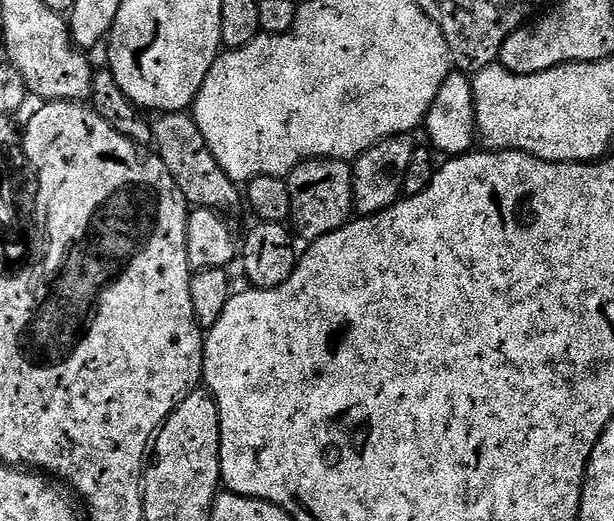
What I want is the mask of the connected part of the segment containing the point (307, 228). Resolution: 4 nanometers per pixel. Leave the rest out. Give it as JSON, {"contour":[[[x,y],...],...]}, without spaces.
{"contour":[[[341,160],[311,162],[306,167],[296,168],[289,183],[293,189],[291,204],[294,223],[299,223],[300,230],[311,240],[345,223],[347,211],[355,208],[355,173],[350,163]]]}

